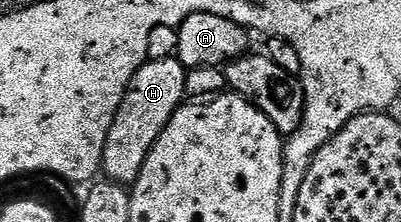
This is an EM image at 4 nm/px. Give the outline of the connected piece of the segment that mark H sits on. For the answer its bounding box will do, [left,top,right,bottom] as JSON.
[101,56,186,186]

